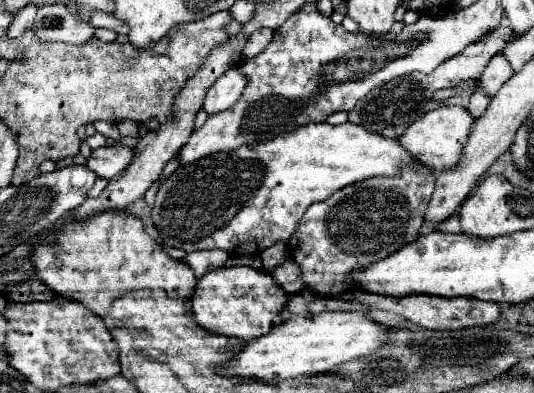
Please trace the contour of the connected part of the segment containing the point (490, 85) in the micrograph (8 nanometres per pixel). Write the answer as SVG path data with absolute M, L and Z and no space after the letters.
M498 53L496 57L492 57L492 61L488 63L488 67L484 69L482 77L478 79L478 87L488 95L494 97L498 93L498 89L514 75L514 71L510 69L506 57L502 53Z

